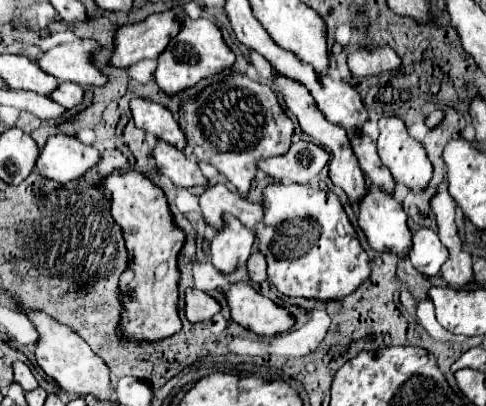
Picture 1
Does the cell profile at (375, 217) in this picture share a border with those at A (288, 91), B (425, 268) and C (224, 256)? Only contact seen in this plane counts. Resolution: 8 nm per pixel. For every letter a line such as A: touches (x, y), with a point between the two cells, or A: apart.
A: touches (364, 196)
B: touches (411, 243)
C: apart

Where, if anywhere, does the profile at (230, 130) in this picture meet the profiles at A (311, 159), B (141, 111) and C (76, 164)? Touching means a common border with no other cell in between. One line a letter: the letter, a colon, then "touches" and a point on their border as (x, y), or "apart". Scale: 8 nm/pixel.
A: touches (272, 156)
B: touches (180, 128)
C: apart

